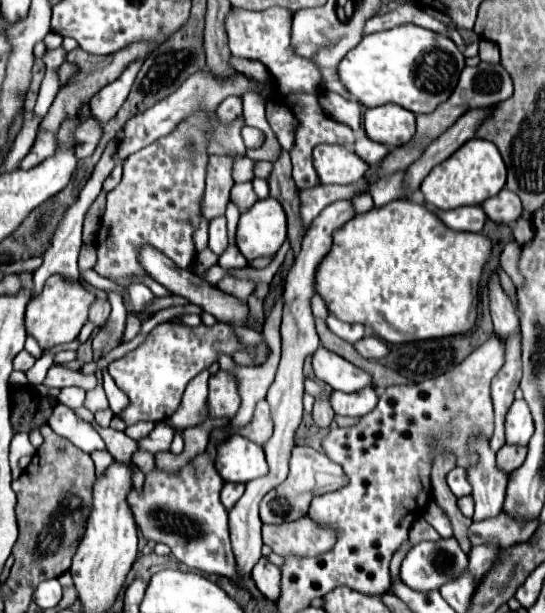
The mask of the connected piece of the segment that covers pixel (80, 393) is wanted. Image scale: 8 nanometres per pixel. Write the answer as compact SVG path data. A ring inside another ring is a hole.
M64 387L58 395L58 401L72 409L84 406L86 391L79 387Z

